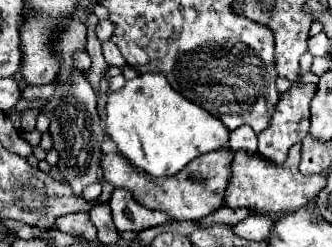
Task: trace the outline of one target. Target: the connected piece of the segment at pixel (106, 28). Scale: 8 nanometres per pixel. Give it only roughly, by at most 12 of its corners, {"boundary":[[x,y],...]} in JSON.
{"boundary":[[99,20],[95,34],[101,42],[113,34],[109,20]]}

